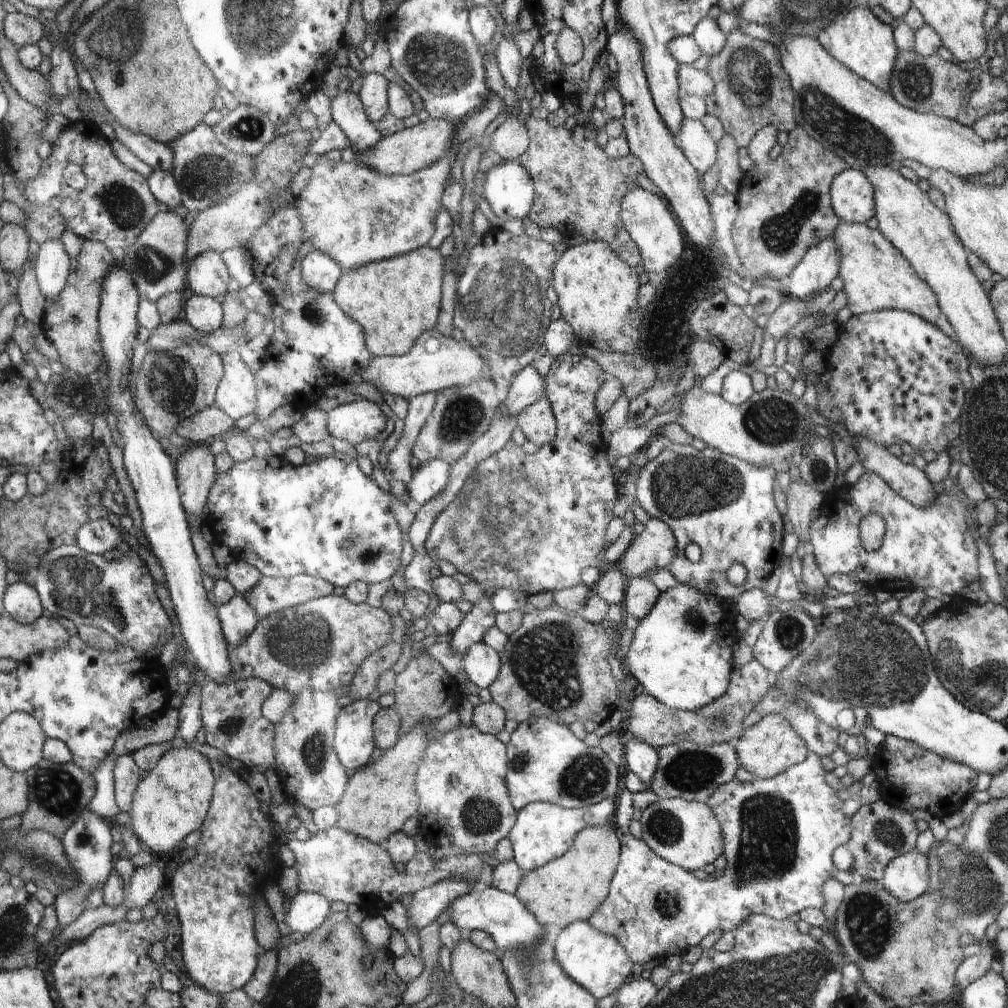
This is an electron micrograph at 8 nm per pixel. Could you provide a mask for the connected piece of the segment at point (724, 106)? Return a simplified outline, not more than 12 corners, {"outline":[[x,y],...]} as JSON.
{"outline":[[731,30],[710,55],[706,112],[747,147],[797,126],[773,43]]}

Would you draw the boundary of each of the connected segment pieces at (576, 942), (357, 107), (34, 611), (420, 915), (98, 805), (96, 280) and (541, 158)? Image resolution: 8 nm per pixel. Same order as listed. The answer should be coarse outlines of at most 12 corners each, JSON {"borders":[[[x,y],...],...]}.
{"borders":[[[589,921],[556,938],[561,967],[598,1000],[618,990],[632,962],[614,935]],[[337,90],[331,117],[354,150],[383,137],[365,112],[359,93]],[[23,580],[6,590],[6,612],[25,625],[42,616],[38,591]],[[446,879],[413,894],[410,929],[434,922],[467,883]],[[114,751],[96,767],[96,794],[87,808],[113,822],[115,801]],[[85,239],[41,330],[65,369],[102,362],[105,275],[119,257]],[[525,123],[540,228],[641,264],[621,204],[645,167],[592,125]]]}

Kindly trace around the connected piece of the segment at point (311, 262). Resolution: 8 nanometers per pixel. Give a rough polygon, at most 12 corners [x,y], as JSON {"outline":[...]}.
{"outline":[[314,249],[302,259],[304,280],[320,292],[332,293],[341,265]]}

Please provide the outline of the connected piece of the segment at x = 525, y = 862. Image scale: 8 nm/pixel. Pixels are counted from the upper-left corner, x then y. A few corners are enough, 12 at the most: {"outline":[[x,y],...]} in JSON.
{"outline":[[616,801],[521,808],[508,838],[522,872],[560,858],[586,827],[606,826]]}

